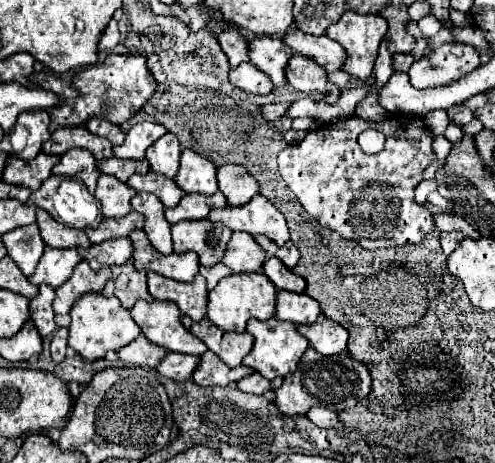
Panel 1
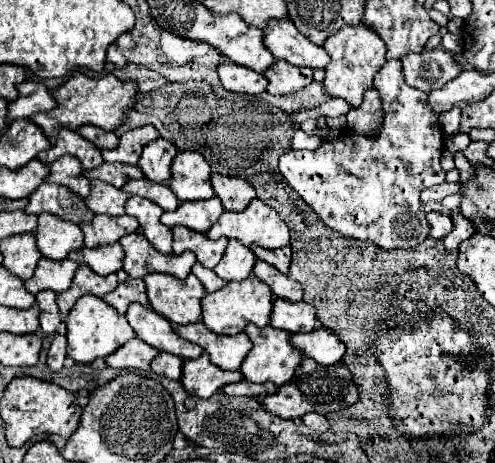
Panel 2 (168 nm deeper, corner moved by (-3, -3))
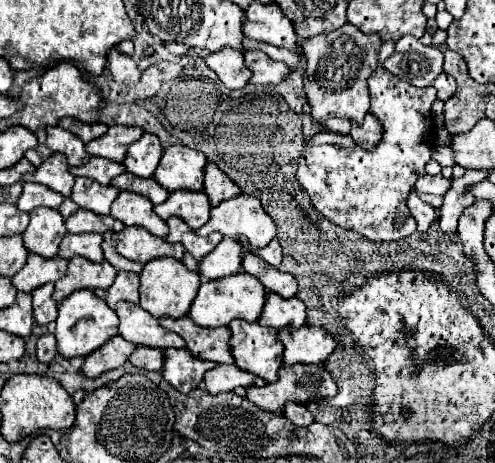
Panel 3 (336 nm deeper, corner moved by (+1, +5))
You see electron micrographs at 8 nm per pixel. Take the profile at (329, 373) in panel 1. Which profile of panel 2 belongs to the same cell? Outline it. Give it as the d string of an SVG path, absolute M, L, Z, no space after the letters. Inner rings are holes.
M306 358L300 362L300 368L296 370L296 376L278 388L276 394L270 394L264 398L262 406L266 408L266 412L272 412L278 418L302 418L306 412L318 412L318 414L328 414L328 412L336 412L342 410L354 402L358 402L358 390L352 382L352 374L348 372L348 368L344 368L342 362L332 364L332 366L322 366L316 364L314 360Z

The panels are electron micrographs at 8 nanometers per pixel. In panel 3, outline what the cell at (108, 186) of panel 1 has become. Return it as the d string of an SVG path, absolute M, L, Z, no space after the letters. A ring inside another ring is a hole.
M76 178L70 198L84 210L96 214L110 214L110 206L116 200L118 192L120 192L118 188L102 186L90 178Z

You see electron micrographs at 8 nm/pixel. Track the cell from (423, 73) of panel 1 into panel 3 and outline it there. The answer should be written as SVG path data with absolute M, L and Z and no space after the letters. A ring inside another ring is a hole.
M402 36L396 42L394 54L384 62L384 68L400 80L408 80L412 86L430 86L444 66L444 54L438 46L424 46L414 36Z

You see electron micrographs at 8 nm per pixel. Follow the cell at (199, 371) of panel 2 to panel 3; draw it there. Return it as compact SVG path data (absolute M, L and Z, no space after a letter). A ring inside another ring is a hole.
M186 348L164 350L162 376L166 382L170 382L180 392L188 394L190 390L194 390L202 382L206 370L210 368L214 368L212 362L198 360Z

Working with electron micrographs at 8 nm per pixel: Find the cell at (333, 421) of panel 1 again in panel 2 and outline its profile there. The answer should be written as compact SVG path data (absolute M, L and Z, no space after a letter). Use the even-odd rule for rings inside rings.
M316 412L304 414L304 416L302 416L302 424L306 424L306 426L312 428L312 430L318 430L318 432L326 432L326 430L330 428L328 420L326 420L322 414L316 414Z

